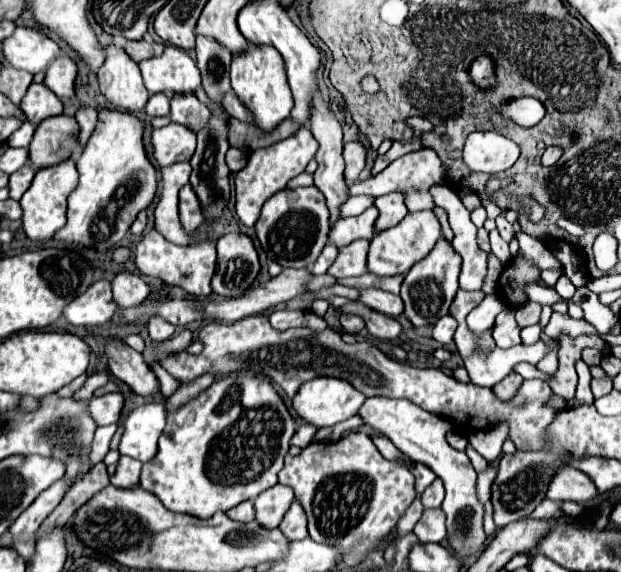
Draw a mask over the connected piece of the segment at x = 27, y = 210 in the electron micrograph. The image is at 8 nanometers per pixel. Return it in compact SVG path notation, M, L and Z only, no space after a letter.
M71 159L65 163L59 163L55 167L45 167L45 169L37 171L31 187L27 189L27 193L23 193L23 197L19 201L21 209L23 209L21 225L23 225L23 231L29 239L47 241L65 225L67 197L63 197L63 191L65 193L73 191L75 183L77 183L77 169L75 169L75 163Z

